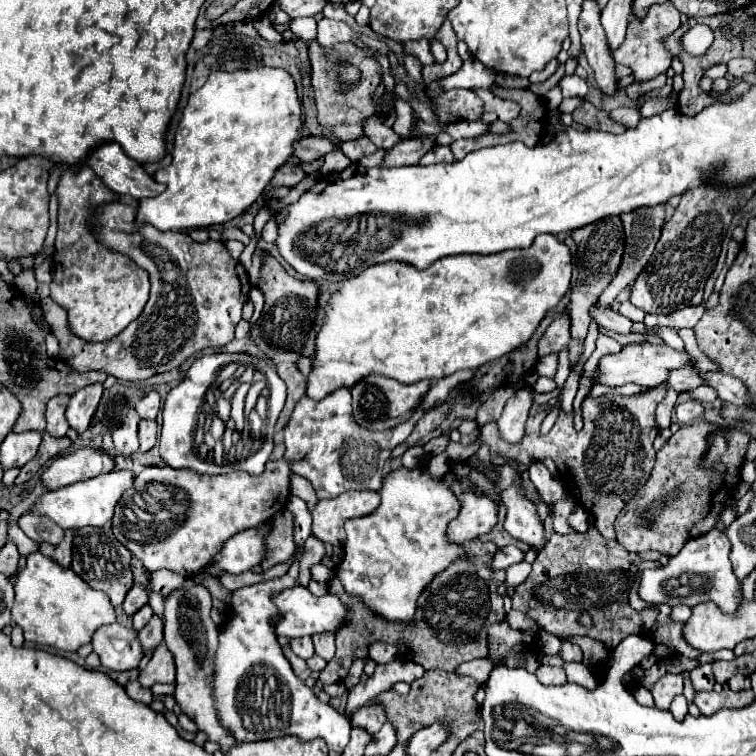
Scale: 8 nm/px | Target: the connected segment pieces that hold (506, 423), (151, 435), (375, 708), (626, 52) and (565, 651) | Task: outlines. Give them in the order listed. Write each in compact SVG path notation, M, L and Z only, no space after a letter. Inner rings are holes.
M521 387L515 391L515 395L505 403L505 409L499 417L499 433L509 443L519 443L523 439L525 421L529 417L529 409L533 405L531 389Z
M141 419L139 423L139 451L149 451L157 441L157 421Z
M367 705L367 707L361 707L351 717L351 725L353 727L361 727L361 729L365 729L371 735L375 735L385 721L387 721L387 717L383 713L383 705Z
M671 1L663 3L663 5L653 5L647 13L647 17L643 21L631 21L627 25L627 35L623 45L619 45L619 49L613 53L615 61L621 65L627 65L633 69L633 77L635 81L647 81L653 79L661 73L665 73L671 67L671 53L665 49L663 41L665 37L669 37L677 27L681 25L679 21L679 11L671 5Z
M563 641L559 655L563 657L563 661L581 661L583 659L581 647L575 645L575 643L569 643L569 641Z

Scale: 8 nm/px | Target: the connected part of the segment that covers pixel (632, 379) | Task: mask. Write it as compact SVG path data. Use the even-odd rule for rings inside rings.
M641 343L641 345L625 345L617 355L605 355L599 361L599 371L601 371L601 385L625 385L625 383L637 383L645 387L657 387L667 381L669 371L681 369L685 365L693 365L693 359L689 357L687 351L677 351L667 345L653 345L653 343Z

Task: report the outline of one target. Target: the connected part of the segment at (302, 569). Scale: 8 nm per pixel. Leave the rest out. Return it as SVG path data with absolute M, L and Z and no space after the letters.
M309 537L297 559L299 561L299 577L297 577L299 585L307 587L307 583L311 581L311 567L321 563L323 555L325 555L325 545L321 541L315 541L315 537Z

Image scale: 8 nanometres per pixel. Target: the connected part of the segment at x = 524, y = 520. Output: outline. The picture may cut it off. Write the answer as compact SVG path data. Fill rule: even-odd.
M517 485L501 489L497 495L501 497L501 501L507 507L507 517L503 521L505 531L511 537L515 537L517 541L525 541L533 549L541 551L543 543L547 543L547 541L545 541L543 523L537 517L535 505L523 493L519 493Z

